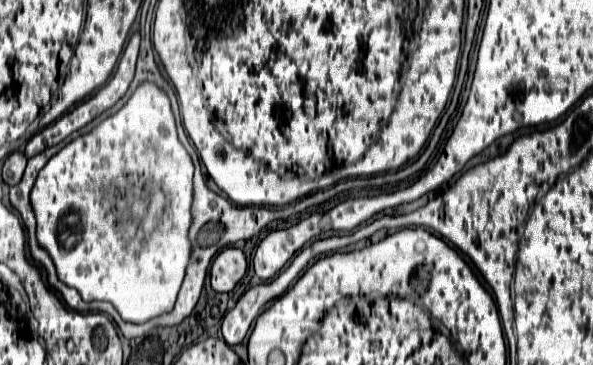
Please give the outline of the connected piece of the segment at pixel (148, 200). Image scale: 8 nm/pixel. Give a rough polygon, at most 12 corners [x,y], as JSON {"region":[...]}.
{"region":[[167,94],[63,146],[37,240],[85,302],[169,312],[193,162]]}

